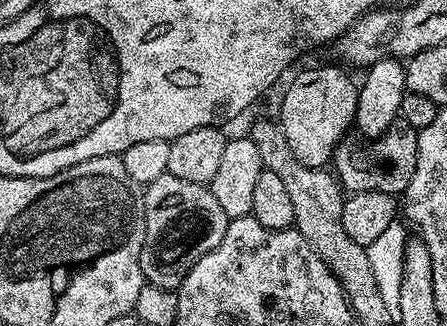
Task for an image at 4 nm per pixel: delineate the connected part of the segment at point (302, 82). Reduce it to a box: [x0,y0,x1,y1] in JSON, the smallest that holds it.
[277,64,358,168]

